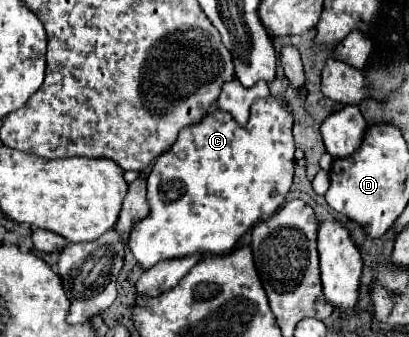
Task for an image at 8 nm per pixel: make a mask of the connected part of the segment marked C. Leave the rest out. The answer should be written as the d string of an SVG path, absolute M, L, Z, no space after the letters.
M273 95L257 99L251 105L247 125L237 125L233 117L221 109L207 113L197 125L181 129L175 145L165 151L147 175L149 215L141 219L129 233L129 249L143 269L163 259L183 257L189 253L229 253L237 239L255 223L269 219L285 201L293 183L295 145L293 145L293 113L287 101Z

